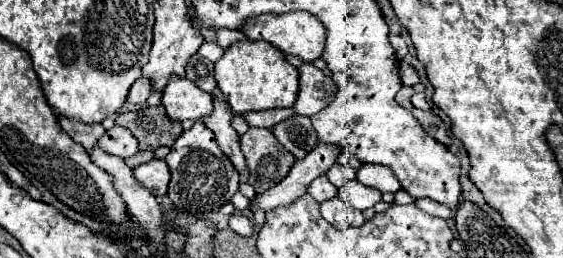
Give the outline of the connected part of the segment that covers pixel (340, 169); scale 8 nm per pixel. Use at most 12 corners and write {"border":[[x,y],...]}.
{"border":[[335,163],[327,177],[335,187],[357,179],[357,171],[347,165]]}

